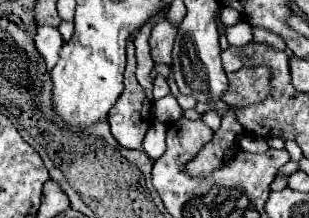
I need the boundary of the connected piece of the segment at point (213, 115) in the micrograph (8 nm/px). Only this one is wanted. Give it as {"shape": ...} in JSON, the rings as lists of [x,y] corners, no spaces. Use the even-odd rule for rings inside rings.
{"shape":[[[206,110],[206,112],[202,114],[202,122],[204,122],[212,132],[218,132],[218,130],[220,130],[221,120],[218,110]]]}

